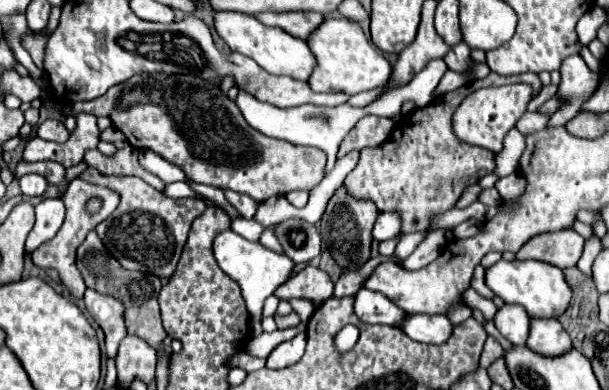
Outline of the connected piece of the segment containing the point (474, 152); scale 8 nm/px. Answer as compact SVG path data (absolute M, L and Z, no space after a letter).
M490 73L484 79L476 79L466 87L444 93L436 97L430 105L416 109L408 117L402 117L392 131L392 137L384 141L384 145L368 147L360 151L358 165L348 173L344 187L352 197L364 197L376 203L378 211L400 211L402 213L402 233L426 231L428 215L452 209L464 191L464 187L474 185L480 177L492 173L494 169L494 153L468 145L454 137L452 115L456 107L464 101L466 95L484 89L484 87L500 87L510 83L528 83L540 93L542 83L536 73L508 75L502 77L498 73Z

